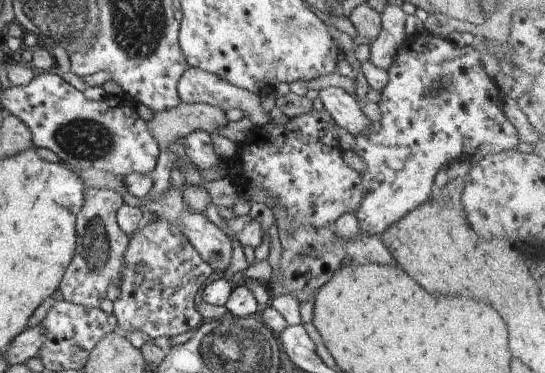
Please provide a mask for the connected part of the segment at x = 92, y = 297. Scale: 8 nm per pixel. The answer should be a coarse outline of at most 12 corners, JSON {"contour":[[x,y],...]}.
{"contour":[[86,189],[58,289],[100,307],[120,285],[129,236],[121,190]]}

